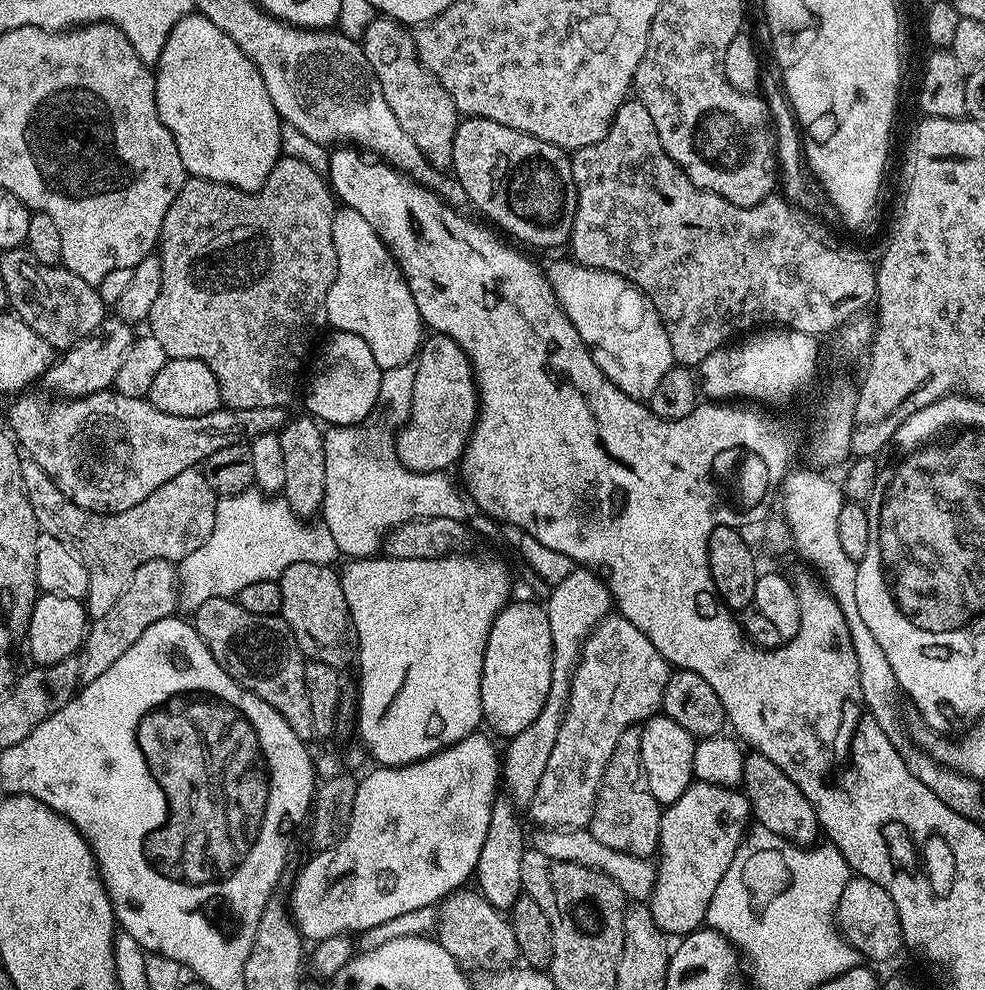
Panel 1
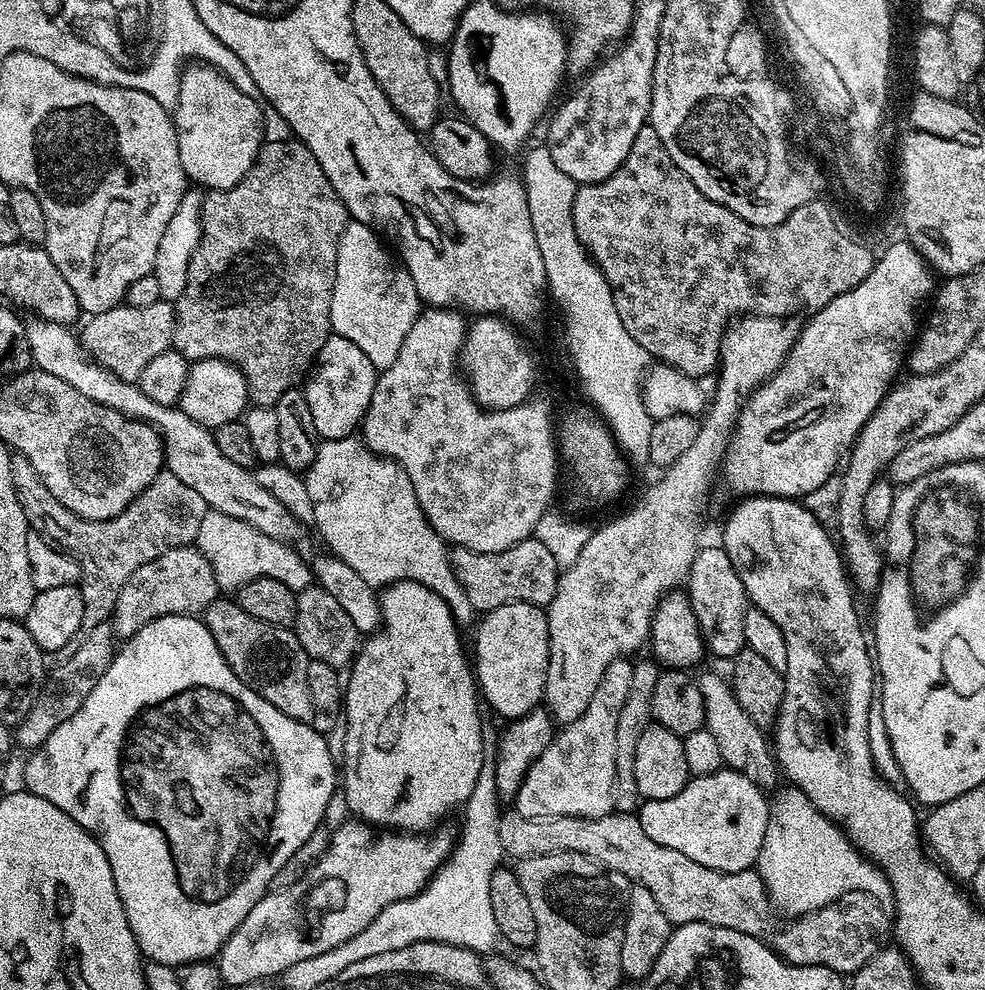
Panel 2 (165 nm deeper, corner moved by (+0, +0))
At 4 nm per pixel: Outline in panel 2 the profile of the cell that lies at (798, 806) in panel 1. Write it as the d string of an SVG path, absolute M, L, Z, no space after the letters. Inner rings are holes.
M716 672L699 673L698 683L704 695L704 727L714 734L714 742L718 742L718 754L722 754L724 764L735 772L746 774L760 788L767 789L768 783L778 776L778 765L774 759L770 740L765 729L759 728L742 710L738 698L732 693L732 685Z

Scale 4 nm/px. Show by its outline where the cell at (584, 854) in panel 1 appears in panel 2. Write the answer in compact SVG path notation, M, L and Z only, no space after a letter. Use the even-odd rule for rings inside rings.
M515 810L505 811L500 818L498 838L502 842L505 853L509 857L523 858L525 856L541 856L555 852L577 852L596 861L604 868L622 874L632 884L641 884L654 894L658 906L662 906L662 914L674 926L702 922L712 928L729 928L738 930L742 934L763 937L775 951L783 956L790 964L825 964L830 970L841 974L857 972L872 955L885 947L890 936L890 916L884 913L885 905L876 900L869 892L847 892L840 900L827 904L816 912L807 916L792 918L780 929L776 929L777 913L772 907L772 901L764 890L764 883L759 872L719 872L713 868L702 866L686 854L678 854L678 850L670 850L670 846L658 846L654 838L646 838L640 825L640 817L636 814L625 814L619 810L606 816L599 816L593 820L583 820L580 816L539 816L526 818Z

